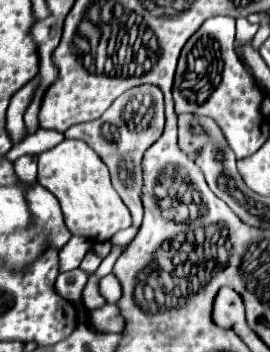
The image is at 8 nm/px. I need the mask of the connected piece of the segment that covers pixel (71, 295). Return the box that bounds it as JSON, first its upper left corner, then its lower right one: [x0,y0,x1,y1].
[55,268,89,304]

